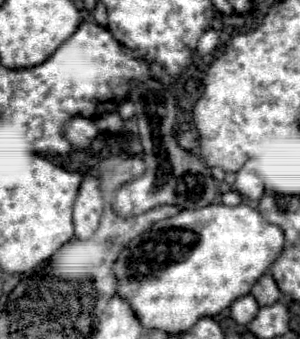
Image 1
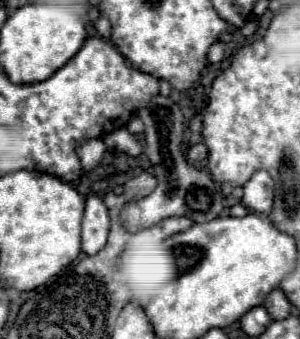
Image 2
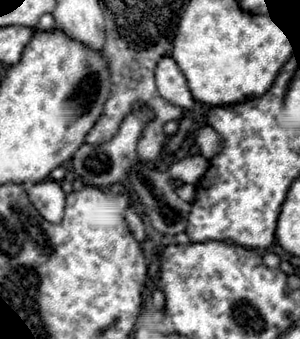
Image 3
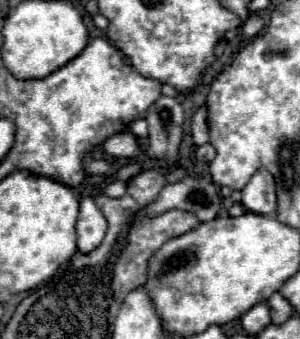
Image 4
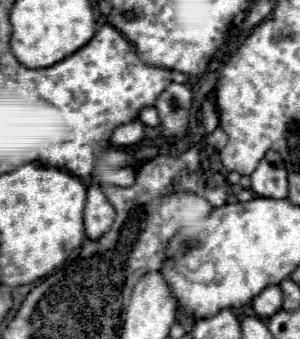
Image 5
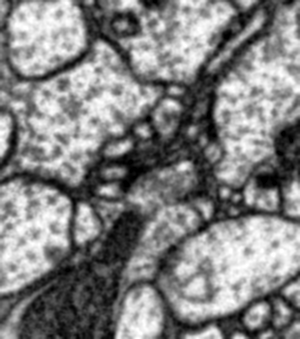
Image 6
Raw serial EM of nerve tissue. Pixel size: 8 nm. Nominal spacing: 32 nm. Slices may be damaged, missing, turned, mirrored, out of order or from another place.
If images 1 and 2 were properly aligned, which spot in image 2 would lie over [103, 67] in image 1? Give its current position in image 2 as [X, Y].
[109, 83]

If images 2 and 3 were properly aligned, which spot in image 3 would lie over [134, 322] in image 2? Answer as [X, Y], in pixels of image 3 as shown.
[86, 24]

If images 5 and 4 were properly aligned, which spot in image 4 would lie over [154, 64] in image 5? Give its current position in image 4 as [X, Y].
[147, 77]

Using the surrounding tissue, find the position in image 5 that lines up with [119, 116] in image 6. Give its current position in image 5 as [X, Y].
[127, 103]

